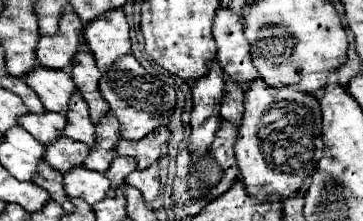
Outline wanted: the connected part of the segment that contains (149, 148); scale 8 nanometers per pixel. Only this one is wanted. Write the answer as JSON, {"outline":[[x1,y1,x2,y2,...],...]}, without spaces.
{"outline":[[152,131,150,135,146,135,146,139,140,141,126,141,120,139,116,153,122,157,134,157,138,161,138,169,146,169,150,165,154,165,160,155,162,155,162,147,170,141,170,133,168,131]]}

